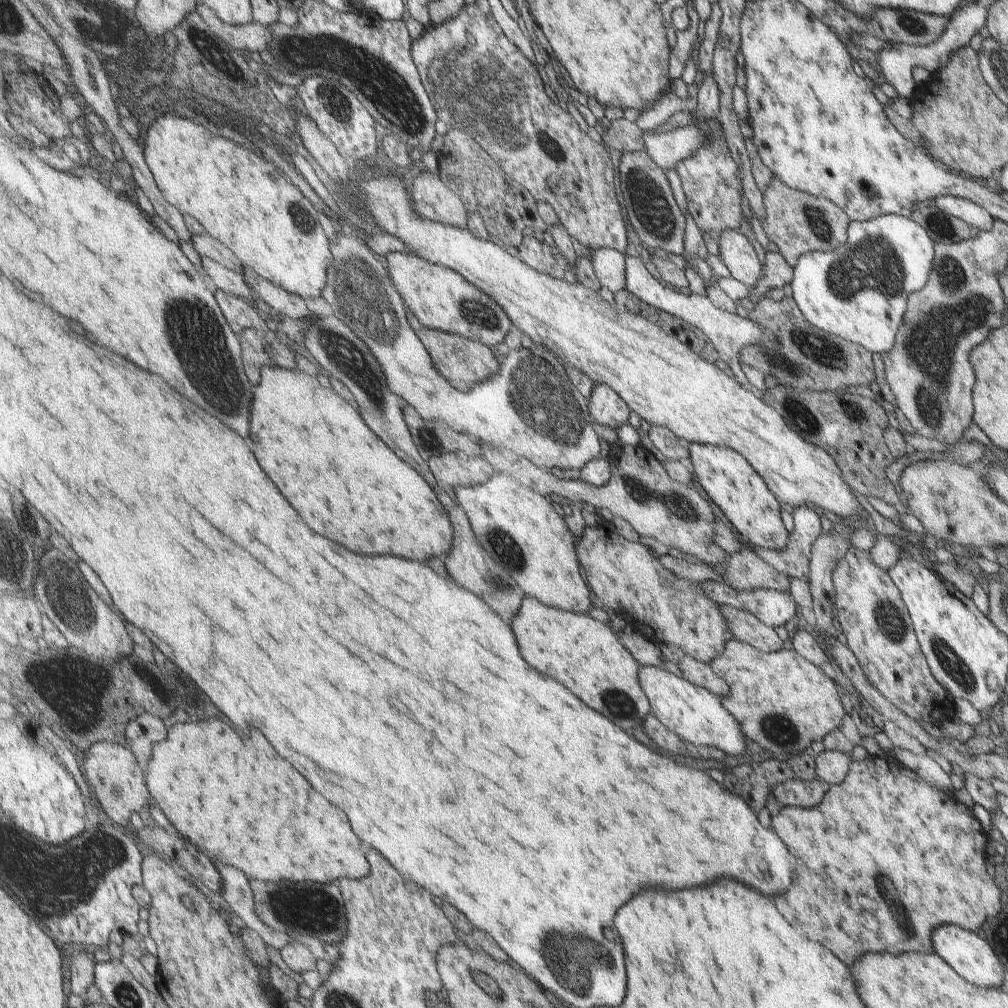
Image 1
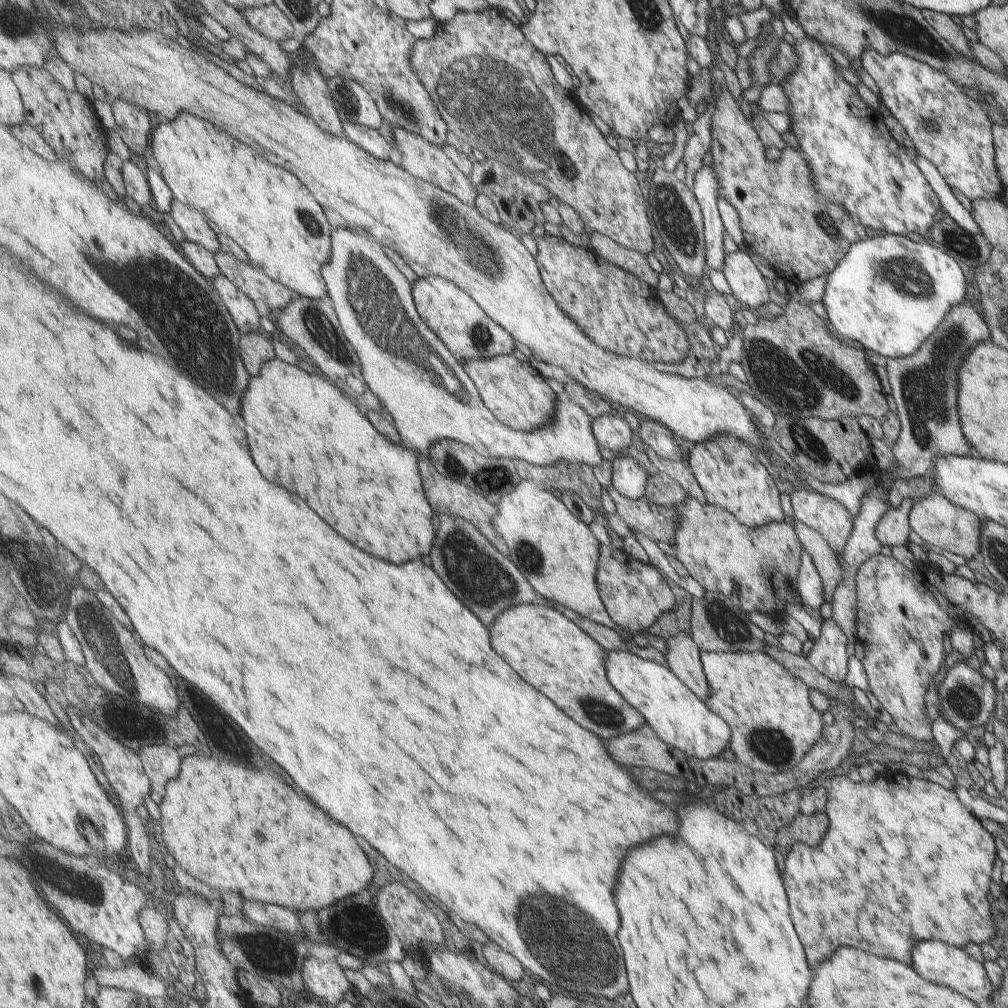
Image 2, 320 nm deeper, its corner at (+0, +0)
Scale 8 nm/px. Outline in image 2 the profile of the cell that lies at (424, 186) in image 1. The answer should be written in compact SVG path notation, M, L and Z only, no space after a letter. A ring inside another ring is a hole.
M403 127L393 128L393 136L396 143L396 154L393 154L393 158L397 158L397 162L401 162L411 174L416 174L417 178L441 186L443 190L458 196L469 206L476 206L476 198L479 194L477 188L471 183L469 177L463 174L463 171L455 162L447 156L443 146L433 144L420 134L409 132Z

